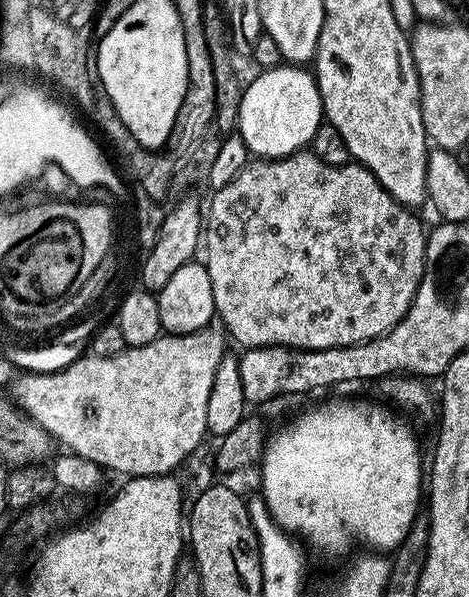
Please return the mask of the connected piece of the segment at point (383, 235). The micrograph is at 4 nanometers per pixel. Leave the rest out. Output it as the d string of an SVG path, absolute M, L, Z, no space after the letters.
M296 152L287 155L285 158L248 161L243 170L237 172L237 176L233 180L229 180L229 184L225 184L225 188L214 191L210 196L212 197L211 219L209 219L208 222L206 219L205 222L205 246L207 242L207 258L205 257L205 265L209 272L209 284L213 284L215 312L217 313L218 319L221 318L223 320L224 323L222 322L222 325L225 327L226 333L230 335L232 339L235 337L236 340L240 342L240 347L294 346L297 350L328 350L329 348L337 348L338 346L356 346L358 342L367 342L370 338L380 338L383 334L388 334L388 332L407 315L407 309L410 308L411 302L415 299L419 281L423 278L423 267L427 261L425 229L423 230L418 220L410 215L412 213L406 207L402 206L401 203L375 179L371 170L366 170L364 166L358 164L330 166L322 162L316 154L310 152Z

